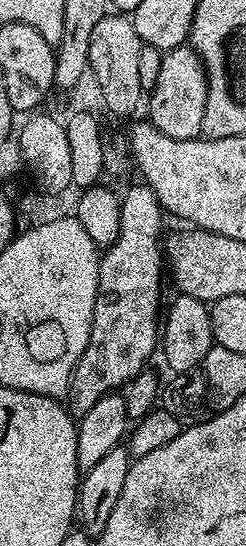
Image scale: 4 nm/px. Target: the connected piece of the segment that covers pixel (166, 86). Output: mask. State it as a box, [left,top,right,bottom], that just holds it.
[146,44,207,139]

